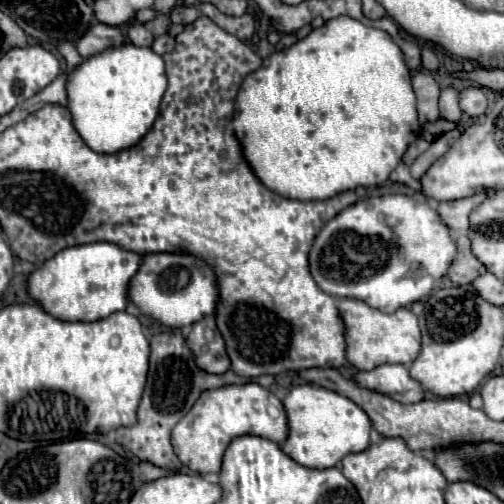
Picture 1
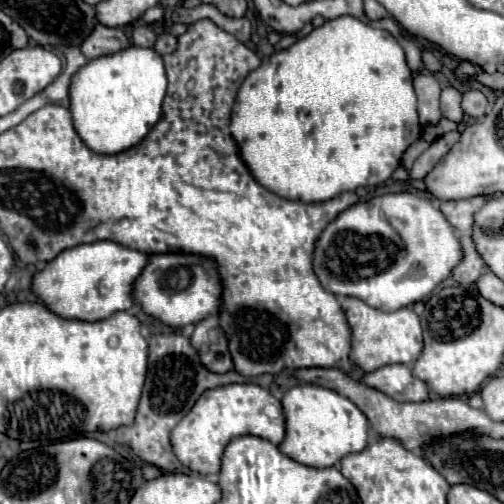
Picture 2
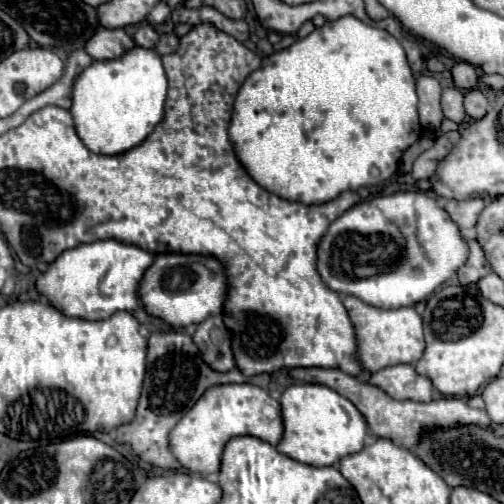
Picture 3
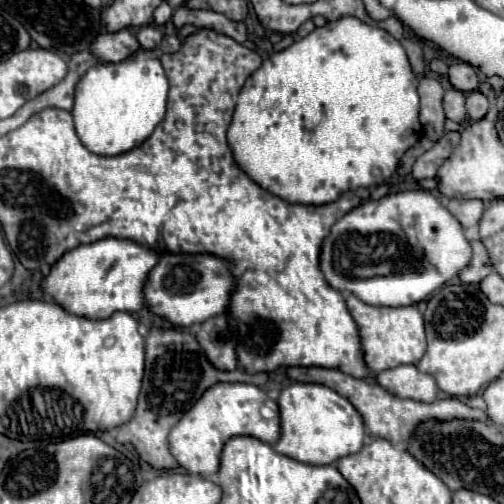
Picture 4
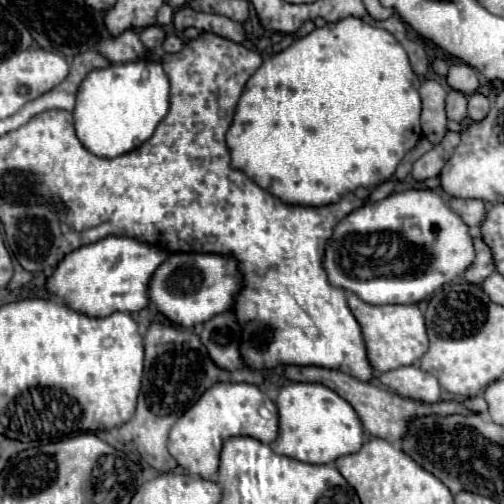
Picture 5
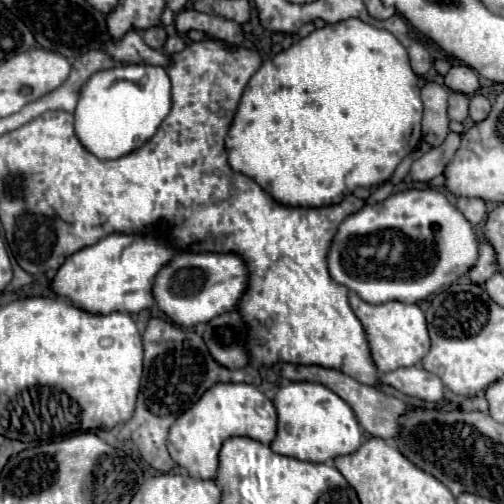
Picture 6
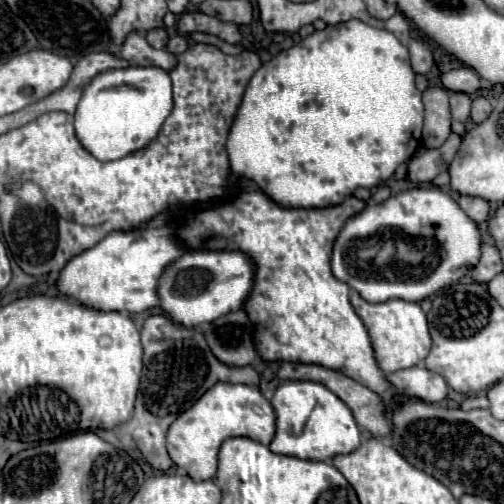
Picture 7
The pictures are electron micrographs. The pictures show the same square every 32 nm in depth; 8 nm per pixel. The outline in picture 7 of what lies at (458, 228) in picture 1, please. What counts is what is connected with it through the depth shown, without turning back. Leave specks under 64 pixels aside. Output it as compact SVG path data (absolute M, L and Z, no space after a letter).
M462 196L458 198L458 204L460 208L472 216L472 220L476 220L476 224L482 224L490 218L490 204L484 200L484 198L470 198L470 196Z

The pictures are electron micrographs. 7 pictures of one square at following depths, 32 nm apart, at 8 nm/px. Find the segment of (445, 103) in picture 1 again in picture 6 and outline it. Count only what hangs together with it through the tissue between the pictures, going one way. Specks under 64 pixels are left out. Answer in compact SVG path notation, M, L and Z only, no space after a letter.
M450 91L448 98L448 115L450 120L464 121L468 116L468 96L461 92Z

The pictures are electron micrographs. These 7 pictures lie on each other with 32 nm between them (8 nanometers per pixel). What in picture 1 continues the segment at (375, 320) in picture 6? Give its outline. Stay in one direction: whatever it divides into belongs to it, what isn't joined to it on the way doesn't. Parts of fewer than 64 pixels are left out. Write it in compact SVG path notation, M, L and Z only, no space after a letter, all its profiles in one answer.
M340 298L338 312L344 320L346 360L358 370L372 370L380 364L404 364L410 366L420 352L420 328L418 318L408 308L398 308L392 314L370 308L362 300Z

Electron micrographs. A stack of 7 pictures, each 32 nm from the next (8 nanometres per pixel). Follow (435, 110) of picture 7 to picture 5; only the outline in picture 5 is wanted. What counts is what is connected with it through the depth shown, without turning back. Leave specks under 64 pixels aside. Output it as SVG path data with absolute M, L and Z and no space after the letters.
M422 80L420 84L420 98L422 98L422 132L432 144L438 144L446 134L446 90L436 80Z

